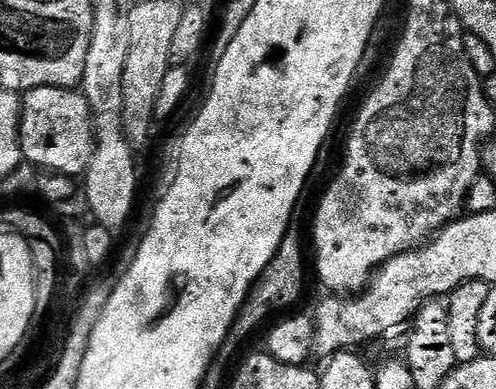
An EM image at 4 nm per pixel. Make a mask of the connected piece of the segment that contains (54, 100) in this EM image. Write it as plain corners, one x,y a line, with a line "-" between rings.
33,88
20,100
20,115
16,120
16,136
27,165
38,170
57,172
59,176
78,178
85,173
94,154
94,124
89,104
81,91
73,88

